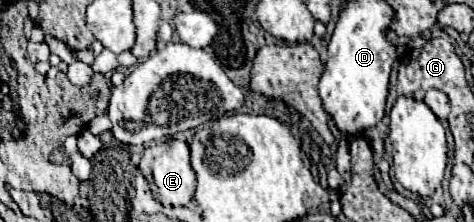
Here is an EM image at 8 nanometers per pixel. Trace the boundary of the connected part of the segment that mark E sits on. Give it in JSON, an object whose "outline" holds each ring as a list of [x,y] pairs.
{"outline":[[[167,140],[161,144],[147,146],[145,152],[141,154],[141,164],[139,164],[141,174],[149,182],[149,190],[153,198],[163,204],[163,206],[189,206],[195,194],[195,172],[189,164],[189,146],[187,142],[181,140]]]}

